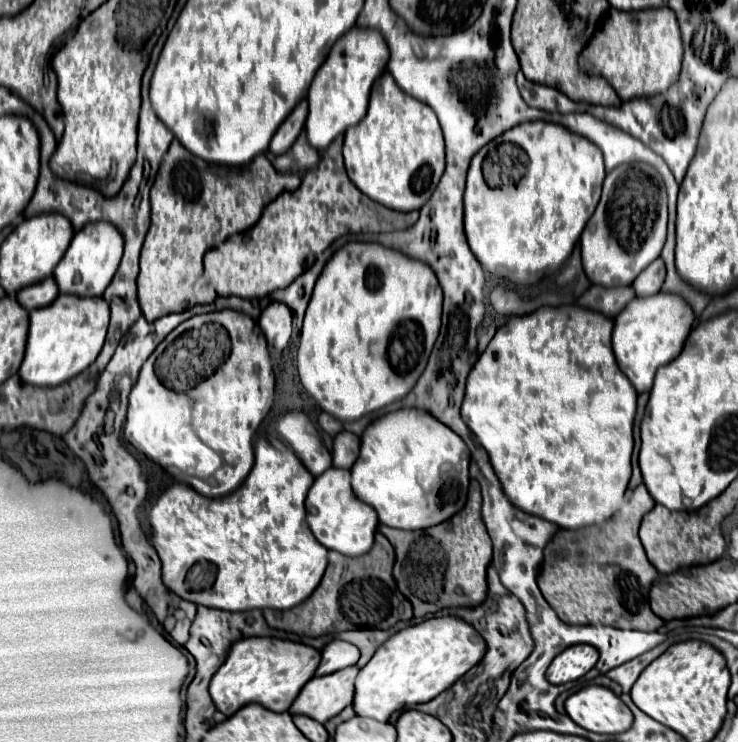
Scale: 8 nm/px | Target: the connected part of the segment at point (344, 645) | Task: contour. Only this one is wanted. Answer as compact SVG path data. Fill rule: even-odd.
M332 640L322 650L322 662L316 670L316 676L324 676L324 674L332 674L336 670L348 668L348 666L356 664L358 658L360 658L360 650L354 644L350 644L346 640Z

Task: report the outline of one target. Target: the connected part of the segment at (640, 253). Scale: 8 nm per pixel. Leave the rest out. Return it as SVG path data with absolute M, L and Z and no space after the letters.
M646 162L620 164L606 176L602 200L580 238L586 276L600 286L632 284L660 256L666 242L666 226L668 198L662 176Z

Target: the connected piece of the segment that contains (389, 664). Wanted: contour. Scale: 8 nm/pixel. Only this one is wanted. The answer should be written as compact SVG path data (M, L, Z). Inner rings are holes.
M442 616L408 626L388 638L360 670L356 680L354 710L360 716L388 722L392 712L428 702L450 688L484 658L484 652L486 642L476 628L462 618Z

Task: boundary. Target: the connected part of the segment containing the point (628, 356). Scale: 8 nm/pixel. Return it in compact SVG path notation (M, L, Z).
M658 292L644 298L634 298L624 312L614 318L612 346L620 370L628 376L638 392L650 392L658 366L674 360L684 346L686 336L694 324L694 312L690 304L676 294Z

